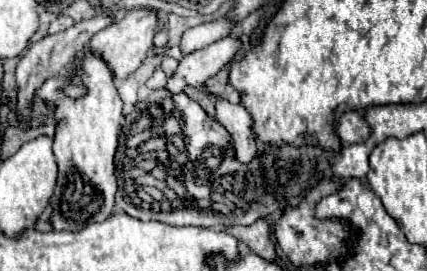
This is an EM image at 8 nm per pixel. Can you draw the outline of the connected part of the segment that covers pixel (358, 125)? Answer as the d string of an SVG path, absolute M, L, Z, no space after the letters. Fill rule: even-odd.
M346 111L336 123L336 135L342 143L364 143L370 135L370 127L360 111Z

